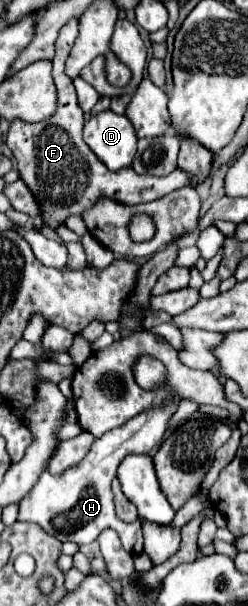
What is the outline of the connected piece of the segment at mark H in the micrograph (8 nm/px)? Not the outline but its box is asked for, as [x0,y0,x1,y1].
[19,406,175,556]

